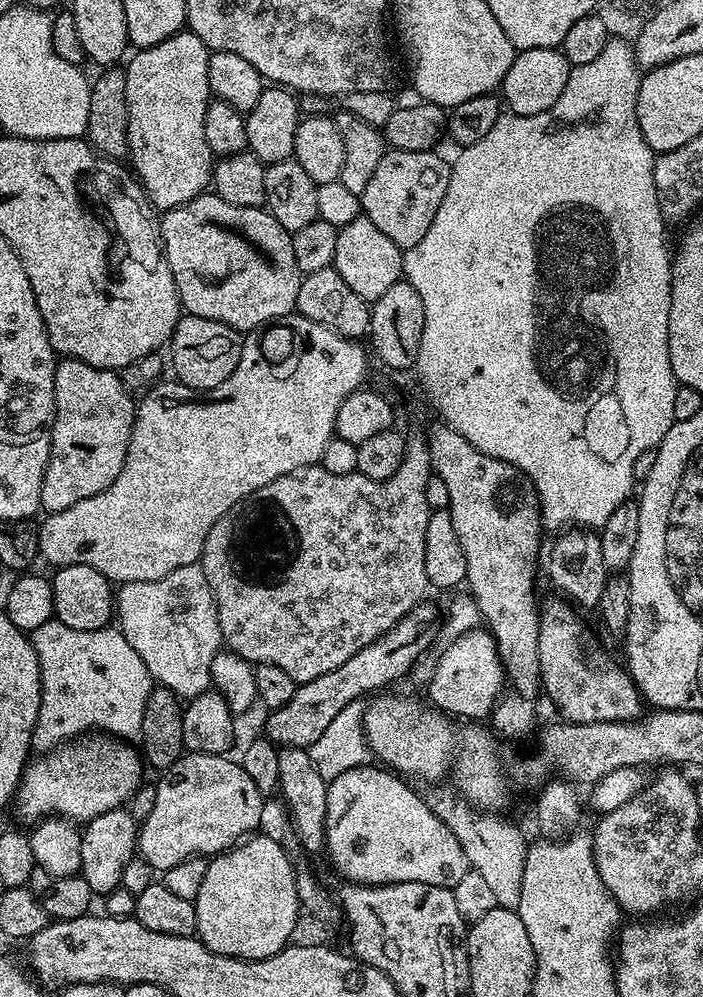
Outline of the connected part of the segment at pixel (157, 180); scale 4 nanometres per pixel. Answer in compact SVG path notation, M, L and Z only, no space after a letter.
M181 30L135 55L124 68L131 167L153 208L177 208L205 195L212 178L214 154L206 146L210 50L198 34Z

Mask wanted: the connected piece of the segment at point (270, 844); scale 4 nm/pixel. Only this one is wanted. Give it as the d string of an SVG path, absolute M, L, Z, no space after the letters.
M263 834L253 835L227 852L211 857L202 890L198 890L194 903L198 939L210 950L239 960L261 960L278 954L288 947L296 920L301 919L293 863L278 842Z

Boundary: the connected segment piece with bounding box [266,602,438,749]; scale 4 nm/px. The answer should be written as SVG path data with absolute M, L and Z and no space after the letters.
M429 602L417 604L416 609L407 614L392 627L385 636L379 636L370 646L358 650L354 658L346 658L338 670L322 674L310 682L297 687L294 698L286 706L269 711L267 739L280 748L311 748L318 738L334 722L334 718L346 706L357 703L366 692L372 692L404 676L420 660L420 655L427 650L438 636L438 616L436 608Z

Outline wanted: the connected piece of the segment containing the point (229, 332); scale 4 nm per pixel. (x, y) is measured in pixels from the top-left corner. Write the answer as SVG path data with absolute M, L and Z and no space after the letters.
M181 315L176 323L176 329L172 332L170 349L172 348L172 360L170 356L170 368L176 371L175 379L185 384L187 388L213 388L230 374L234 374L234 366L238 366L240 355L244 349L241 333L235 328L226 326L222 322L214 322L210 318L198 318L197 316Z

